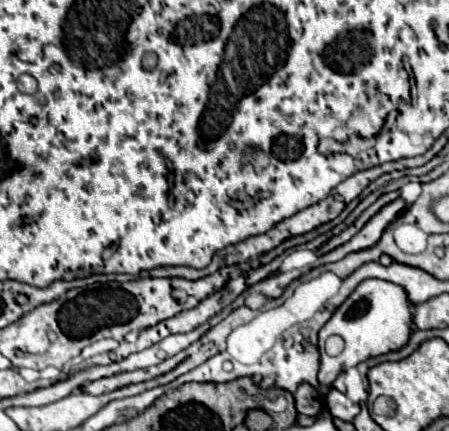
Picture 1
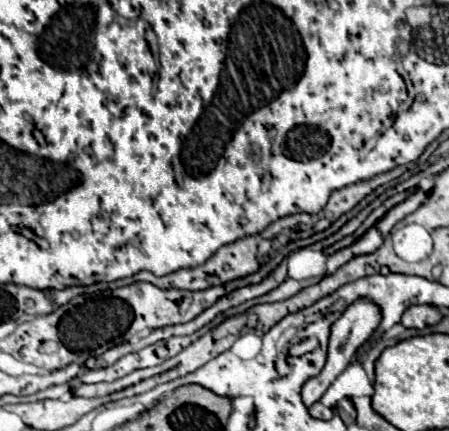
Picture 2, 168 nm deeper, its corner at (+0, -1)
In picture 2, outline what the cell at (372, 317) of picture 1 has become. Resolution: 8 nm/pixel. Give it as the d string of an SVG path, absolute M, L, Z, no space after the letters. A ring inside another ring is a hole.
M358 299L356 303L352 303L352 307L348 307L348 311L344 311L344 315L332 325L326 367L322 369L322 373L318 377L308 379L304 383L304 387L302 387L300 395L302 395L302 403L306 407L310 407L312 403L316 403L322 397L322 393L328 389L328 385L352 363L352 355L356 353L356 347L360 347L364 341L368 341L368 337L378 327L378 323L380 323L380 309L372 301L368 301L368 299Z

